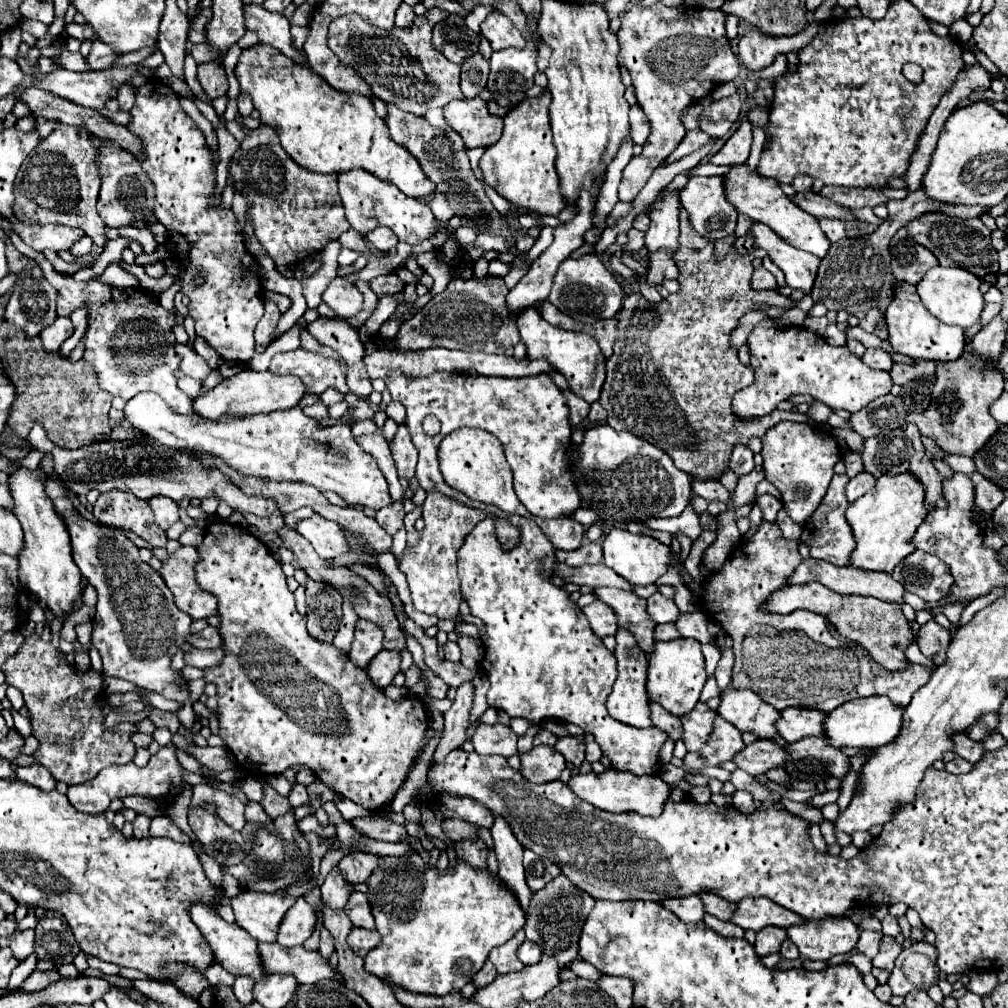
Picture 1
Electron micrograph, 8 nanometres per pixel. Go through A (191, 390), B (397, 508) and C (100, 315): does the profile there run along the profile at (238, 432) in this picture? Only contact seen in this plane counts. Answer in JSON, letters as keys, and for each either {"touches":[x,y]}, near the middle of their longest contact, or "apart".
{"A":"apart","B":{"touches":[385,506]},"C":{"touches":[164,402]}}

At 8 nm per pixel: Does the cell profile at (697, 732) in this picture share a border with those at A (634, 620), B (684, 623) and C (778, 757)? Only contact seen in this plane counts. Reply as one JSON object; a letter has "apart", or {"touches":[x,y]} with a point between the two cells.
{"A":"apart","B":"apart","C":"apart"}

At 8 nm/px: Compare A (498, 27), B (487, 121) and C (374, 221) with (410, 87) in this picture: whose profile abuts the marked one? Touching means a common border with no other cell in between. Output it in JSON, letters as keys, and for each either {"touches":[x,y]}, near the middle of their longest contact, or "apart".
{"A":"apart","B":{"touches":[453,99]},"C":"apart"}

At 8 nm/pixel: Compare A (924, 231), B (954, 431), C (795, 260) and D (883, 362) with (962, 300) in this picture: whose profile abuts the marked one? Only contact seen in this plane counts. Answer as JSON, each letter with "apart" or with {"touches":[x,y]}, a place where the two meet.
{"A":{"touches":[964,268]},"B":{"touches":[971,324]},"C":"apart","D":"apart"}

